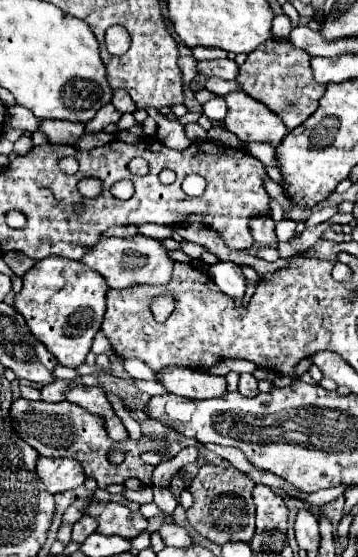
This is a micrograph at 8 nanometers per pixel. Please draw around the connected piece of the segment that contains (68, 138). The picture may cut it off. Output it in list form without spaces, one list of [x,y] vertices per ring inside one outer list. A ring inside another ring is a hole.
[[[43,120],[41,132],[49,136],[51,144],[75,144],[85,134],[85,124],[65,122],[65,120]]]

